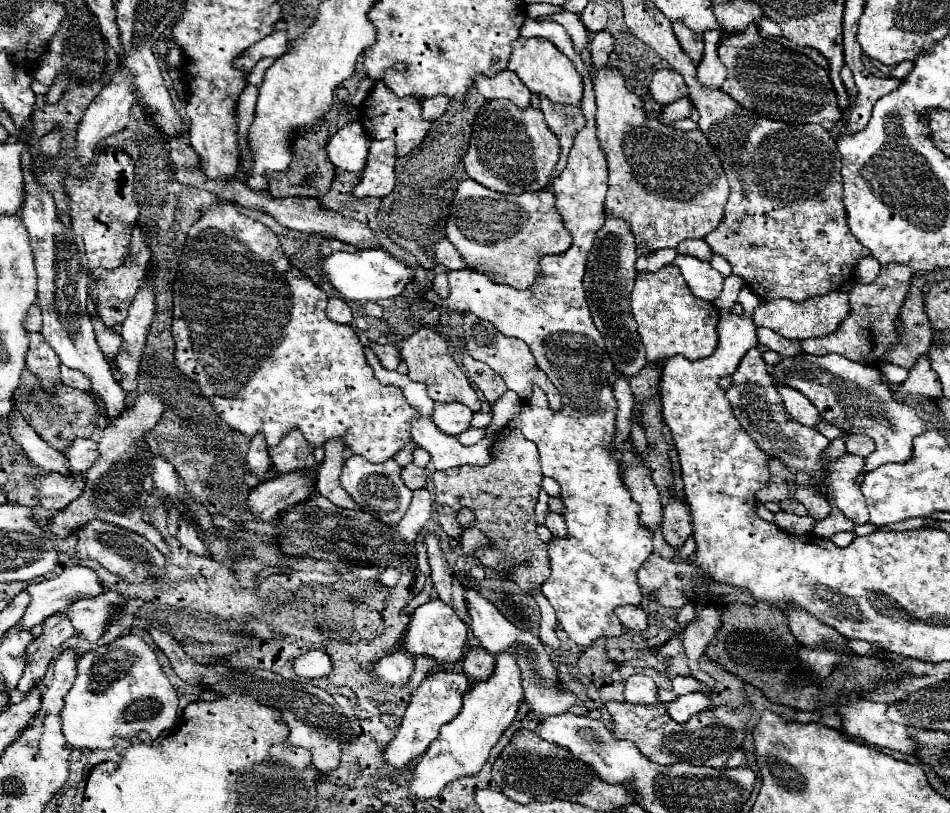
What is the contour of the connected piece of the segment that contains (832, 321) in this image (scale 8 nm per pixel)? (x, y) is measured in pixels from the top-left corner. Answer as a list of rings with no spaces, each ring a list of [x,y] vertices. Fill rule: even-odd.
[[[836,290],[836,292],[828,292],[824,296],[814,296],[812,300],[804,300],[800,304],[796,304],[792,300],[764,302],[762,306],[758,306],[754,310],[752,320],[756,326],[766,326],[788,340],[806,340],[806,338],[820,338],[820,336],[836,332],[850,314],[852,314],[852,310],[848,304],[848,294]]]

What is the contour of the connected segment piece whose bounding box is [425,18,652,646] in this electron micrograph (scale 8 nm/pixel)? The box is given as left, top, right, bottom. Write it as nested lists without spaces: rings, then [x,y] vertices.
[[[526,18],[520,34],[526,38],[542,36],[550,40],[584,76],[584,98],[580,106],[586,116],[586,126],[574,138],[566,168],[552,182],[556,210],[572,236],[572,246],[564,254],[540,258],[540,274],[532,288],[518,290],[496,284],[484,274],[466,268],[448,274],[448,298],[441,299],[432,290],[425,294],[425,298],[450,312],[472,312],[474,316],[492,322],[504,336],[524,340],[538,366],[546,372],[562,396],[562,408],[552,414],[542,390],[534,388],[520,414],[508,424],[508,428],[504,428],[504,432],[520,430],[524,438],[532,440],[540,452],[542,474],[554,478],[562,486],[566,511],[563,516],[568,532],[565,538],[554,538],[548,544],[552,574],[542,584],[542,594],[556,610],[558,622],[566,634],[576,644],[590,646],[600,636],[620,636],[624,632],[614,614],[616,606],[640,604],[642,594],[638,590],[636,572],[652,554],[652,532],[638,524],[640,508],[624,486],[620,478],[620,463],[613,457],[615,450],[610,448],[610,440],[616,430],[616,398],[610,384],[612,362],[602,334],[592,322],[582,286],[586,256],[596,232],[604,224],[602,202],[608,180],[606,156],[602,154],[596,138],[596,100],[590,72],[586,72],[582,58],[576,56],[572,40],[560,24]]]

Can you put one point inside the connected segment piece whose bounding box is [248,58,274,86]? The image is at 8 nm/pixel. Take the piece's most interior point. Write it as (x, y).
(256, 77)

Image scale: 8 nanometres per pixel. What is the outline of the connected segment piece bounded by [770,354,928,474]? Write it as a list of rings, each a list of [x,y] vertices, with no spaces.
[[[800,354],[796,358],[782,358],[782,362],[770,366],[770,376],[774,382],[788,384],[790,388],[802,392],[818,408],[826,422],[852,434],[870,436],[876,442],[874,460],[866,462],[862,474],[888,462],[908,462],[912,454],[912,438],[928,428],[914,408],[892,398],[892,390],[882,382],[876,366],[856,364],[840,354]]]

